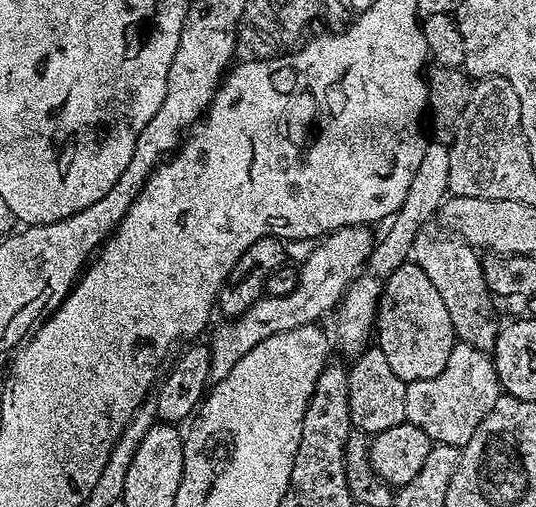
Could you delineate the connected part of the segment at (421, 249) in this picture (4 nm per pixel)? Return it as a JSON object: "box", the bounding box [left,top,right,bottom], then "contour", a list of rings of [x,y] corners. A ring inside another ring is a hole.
{"box":[412,226,499,352],"contour":[[[426,226],[417,232],[413,242],[412,262],[417,263],[423,273],[427,273],[431,285],[435,285],[439,297],[443,297],[443,305],[447,305],[447,313],[451,313],[454,336],[460,342],[470,343],[475,349],[492,352],[493,346],[497,344],[499,323],[493,320],[494,300],[481,268],[482,256],[470,243],[444,226],[433,226]]]}

